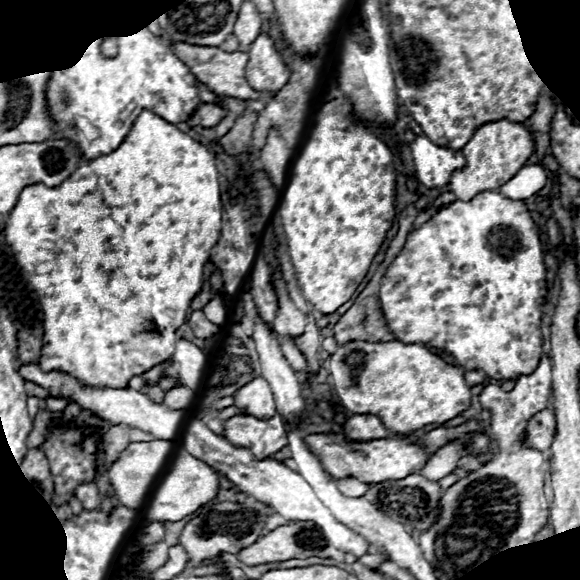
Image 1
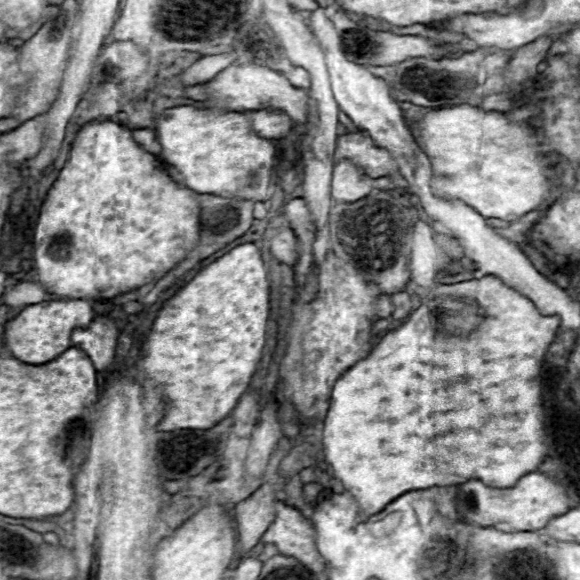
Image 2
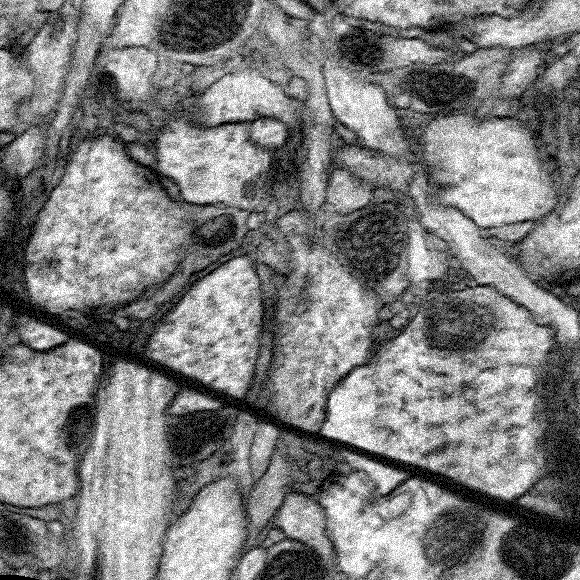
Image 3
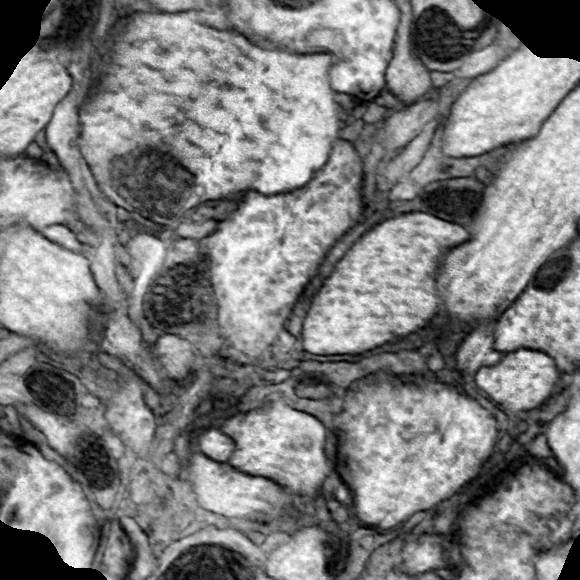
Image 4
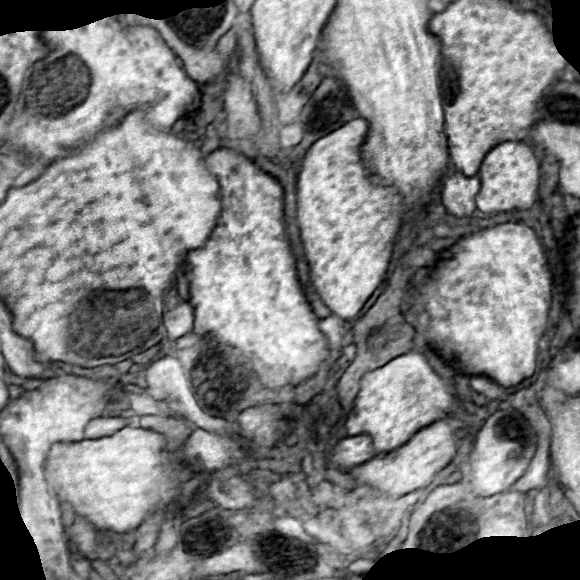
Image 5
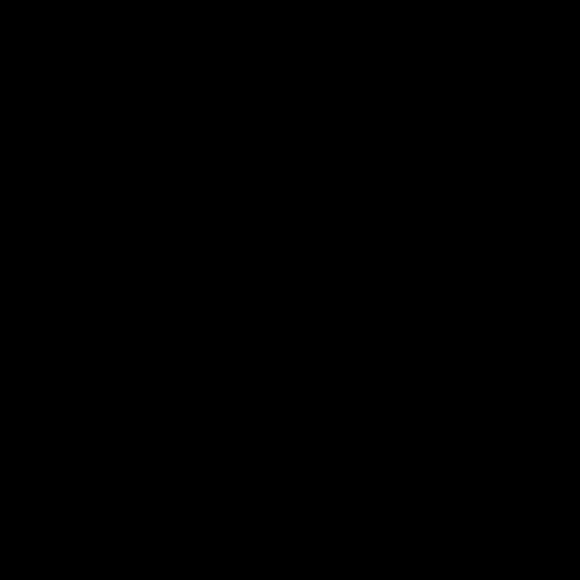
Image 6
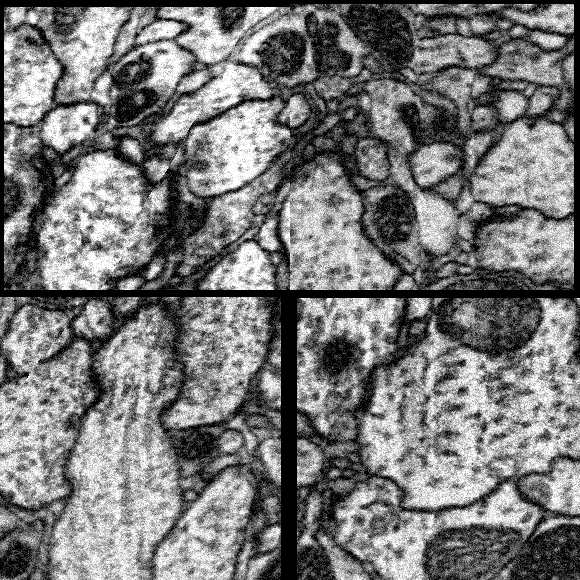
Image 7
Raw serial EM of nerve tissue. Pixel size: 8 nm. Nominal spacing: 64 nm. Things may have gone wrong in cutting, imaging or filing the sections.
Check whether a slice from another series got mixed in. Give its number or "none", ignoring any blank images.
none

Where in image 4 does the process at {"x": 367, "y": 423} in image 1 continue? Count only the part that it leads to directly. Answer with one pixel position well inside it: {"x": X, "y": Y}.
{"x": 215, "y": 443}

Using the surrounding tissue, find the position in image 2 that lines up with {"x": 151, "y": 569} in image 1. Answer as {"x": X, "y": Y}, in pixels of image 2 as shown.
{"x": 508, "y": 68}

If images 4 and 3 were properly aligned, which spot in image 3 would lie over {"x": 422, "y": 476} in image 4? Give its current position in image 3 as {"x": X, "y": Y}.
{"x": 73, "y": 218}

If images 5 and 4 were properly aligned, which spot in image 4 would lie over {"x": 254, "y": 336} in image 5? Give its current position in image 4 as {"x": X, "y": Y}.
{"x": 232, "y": 293}

